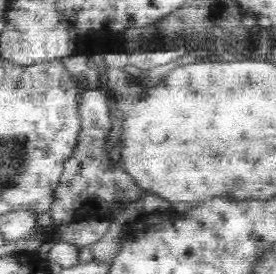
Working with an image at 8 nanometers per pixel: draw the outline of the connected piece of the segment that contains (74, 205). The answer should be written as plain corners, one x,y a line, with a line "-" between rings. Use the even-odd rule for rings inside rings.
89,90
80,105
82,128
72,156
65,162
63,175
55,190
53,204
53,223
65,224
82,220
107,222
111,215
121,209
129,208
135,201
149,193
141,187
124,168
122,158
111,161
109,158
109,135
113,129
113,114
107,93
103,90

